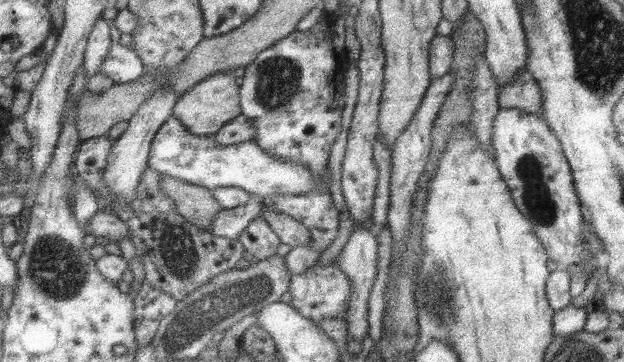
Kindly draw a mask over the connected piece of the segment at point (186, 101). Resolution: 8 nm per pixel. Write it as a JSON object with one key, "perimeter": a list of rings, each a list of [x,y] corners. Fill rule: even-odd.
{"perimeter":[[[220,72],[197,83],[188,93],[179,97],[174,116],[196,135],[216,135],[224,125],[243,114],[241,107],[241,79],[234,72]]]}

